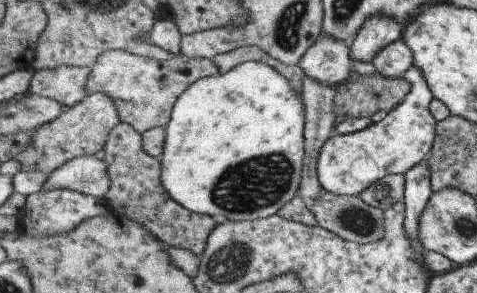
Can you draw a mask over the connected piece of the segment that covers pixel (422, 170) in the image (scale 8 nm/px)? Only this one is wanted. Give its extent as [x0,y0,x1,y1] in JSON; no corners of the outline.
[318,40,438,273]

